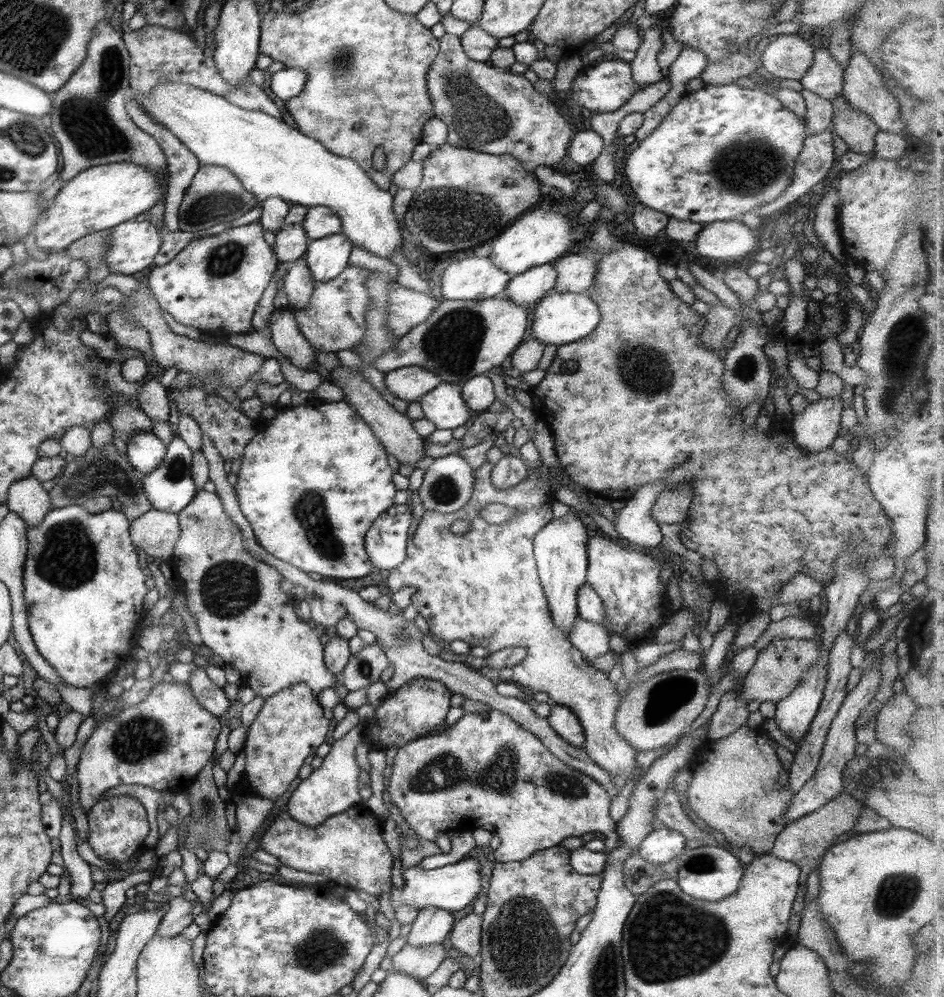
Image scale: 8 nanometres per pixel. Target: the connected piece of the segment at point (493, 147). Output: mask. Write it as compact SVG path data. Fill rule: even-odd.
M445 33L439 43L439 53L426 75L426 86L434 106L435 117L448 127L447 144L494 156L512 156L532 172L536 166L556 167L568 154L572 129L566 118L558 114L555 100L540 95L523 75L514 75L508 69L468 58L457 36Z

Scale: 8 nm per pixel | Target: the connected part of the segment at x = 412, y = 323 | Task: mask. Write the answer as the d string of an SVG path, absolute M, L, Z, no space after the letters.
M397 281L389 286L389 309L387 310L389 331L398 339L408 334L417 324L422 324L434 312L438 300L425 292L400 286Z

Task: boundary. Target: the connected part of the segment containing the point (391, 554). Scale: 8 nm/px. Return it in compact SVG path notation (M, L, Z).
M390 505L373 520L365 536L365 549L374 568L391 571L407 556L412 511L408 505Z

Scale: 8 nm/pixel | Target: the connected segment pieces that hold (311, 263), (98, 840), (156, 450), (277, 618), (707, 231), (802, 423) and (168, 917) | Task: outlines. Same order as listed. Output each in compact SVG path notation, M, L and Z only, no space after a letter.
M341 232L310 240L306 251L306 264L315 282L328 282L340 276L349 264L353 242Z
M116 795L107 800L98 800L87 814L90 832L88 843L96 856L108 862L122 863L132 858L135 852L150 849L144 843L150 832L146 813L142 803L130 795Z
M152 430L132 433L126 441L127 459L136 471L145 475L163 463L167 446Z
M199 489L195 494L195 498L192 499L192 502L190 502L186 508L183 508L178 513L178 516L181 535L175 544L172 557L173 568L177 572L176 588L182 590L182 594L186 596L186 608L188 608L191 612L190 614L194 616L196 626L198 626L200 636L205 646L208 646L216 656L223 658L225 665L230 665L232 668L236 668L236 670L240 672L242 684L250 687L257 696L260 696L264 700L268 699L270 696L276 695L278 692L284 691L286 688L290 688L295 684L300 683L304 683L305 686L308 686L316 698L318 698L322 691L336 688L336 684L340 678L334 676L326 666L324 660L325 645L322 644L322 640L319 638L320 630L310 628L308 624L296 616L294 607L296 607L298 603L281 590L280 584L282 582L282 575L280 575L276 569L263 564L256 560L256 558L252 558L248 552L244 551L242 531L240 530L240 527L232 522L230 517L224 512L220 497L215 492L206 492L204 489Z
M732 219L708 224L695 240L700 256L744 266L752 250L758 252L758 238L741 219Z
M821 398L804 412L796 414L791 424L795 445L804 452L818 453L830 447L843 433L840 426L842 398Z
M170 897L168 901L168 911L163 916L156 935L166 938L180 935L184 928L188 928L194 922L195 916L192 915L194 905L192 901L186 900L185 897Z

